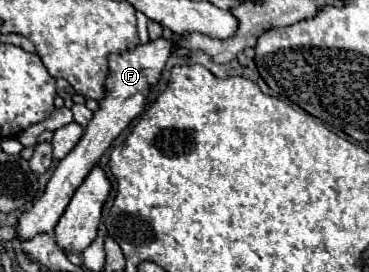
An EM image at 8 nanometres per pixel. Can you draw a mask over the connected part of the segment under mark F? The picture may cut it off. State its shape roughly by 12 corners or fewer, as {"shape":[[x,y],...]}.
{"shape":[[174,43],[110,55],[108,93],[16,237],[52,233],[74,191],[140,115]]}

